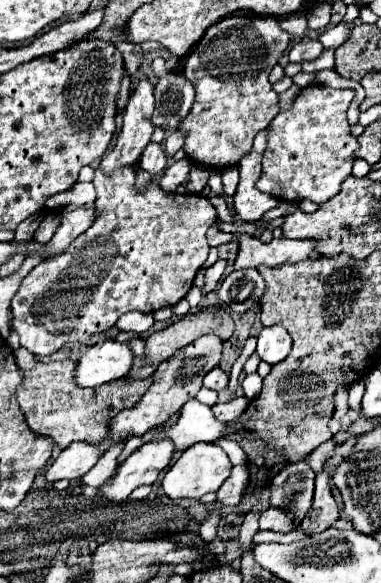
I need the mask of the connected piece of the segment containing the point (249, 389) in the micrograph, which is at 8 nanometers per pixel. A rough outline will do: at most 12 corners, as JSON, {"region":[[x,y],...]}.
{"region":[[248,374],[242,382],[242,390],[248,400],[260,394],[262,378]]}

